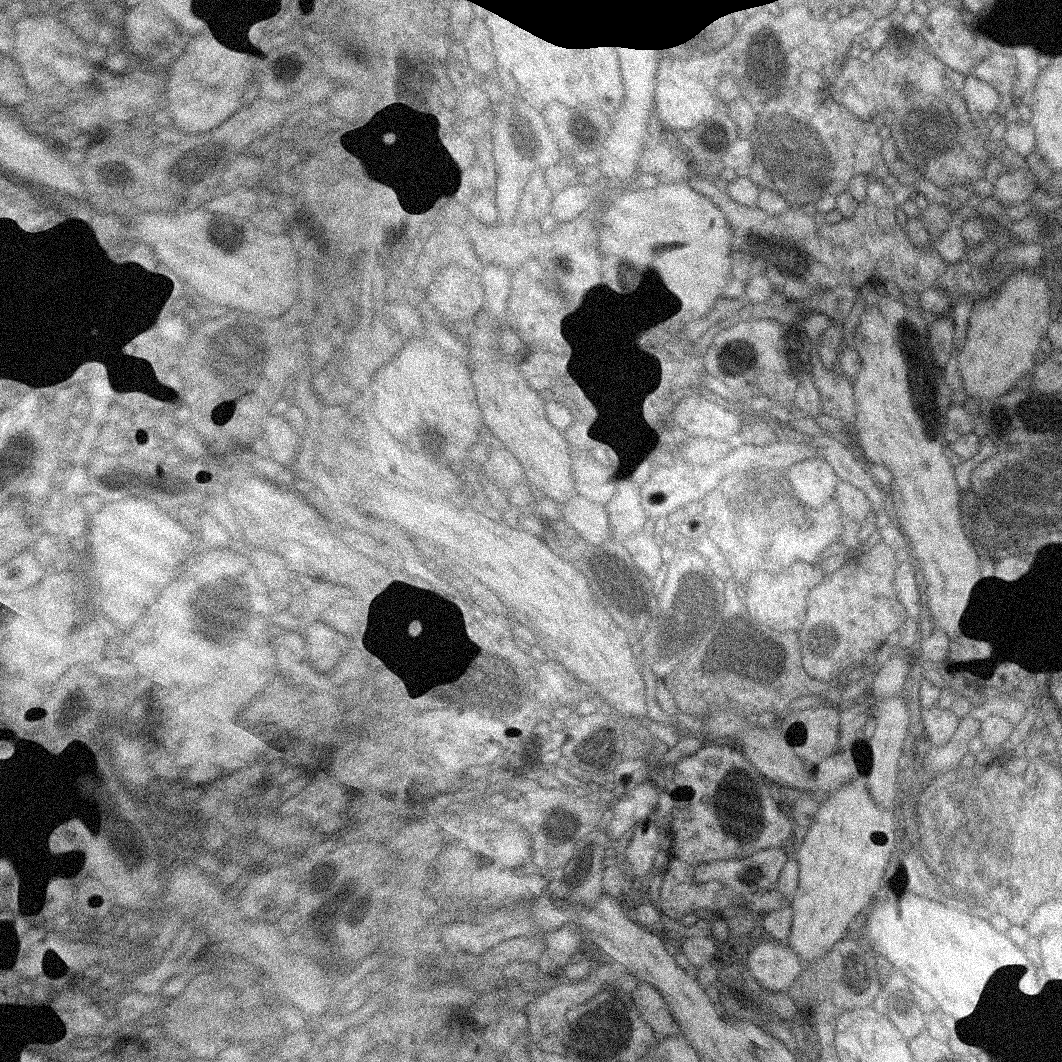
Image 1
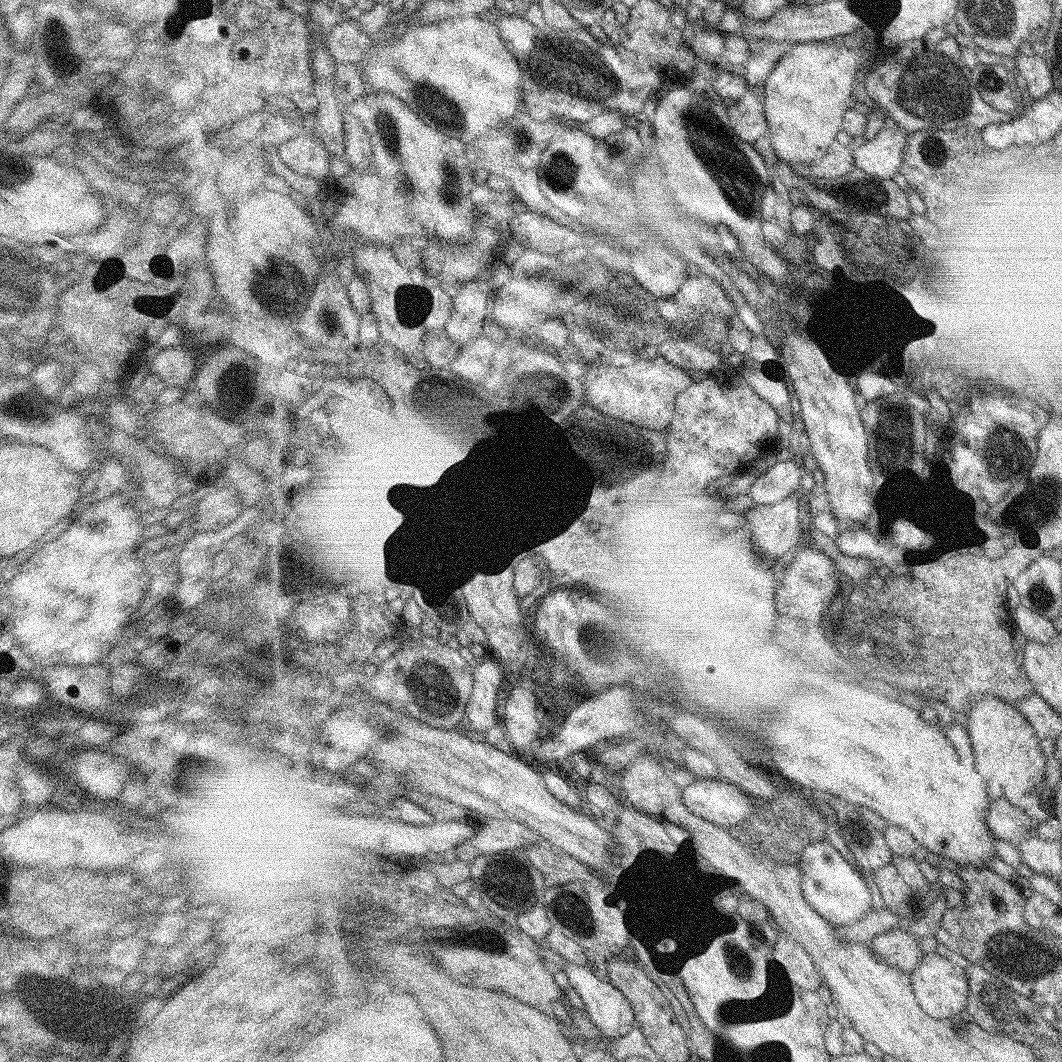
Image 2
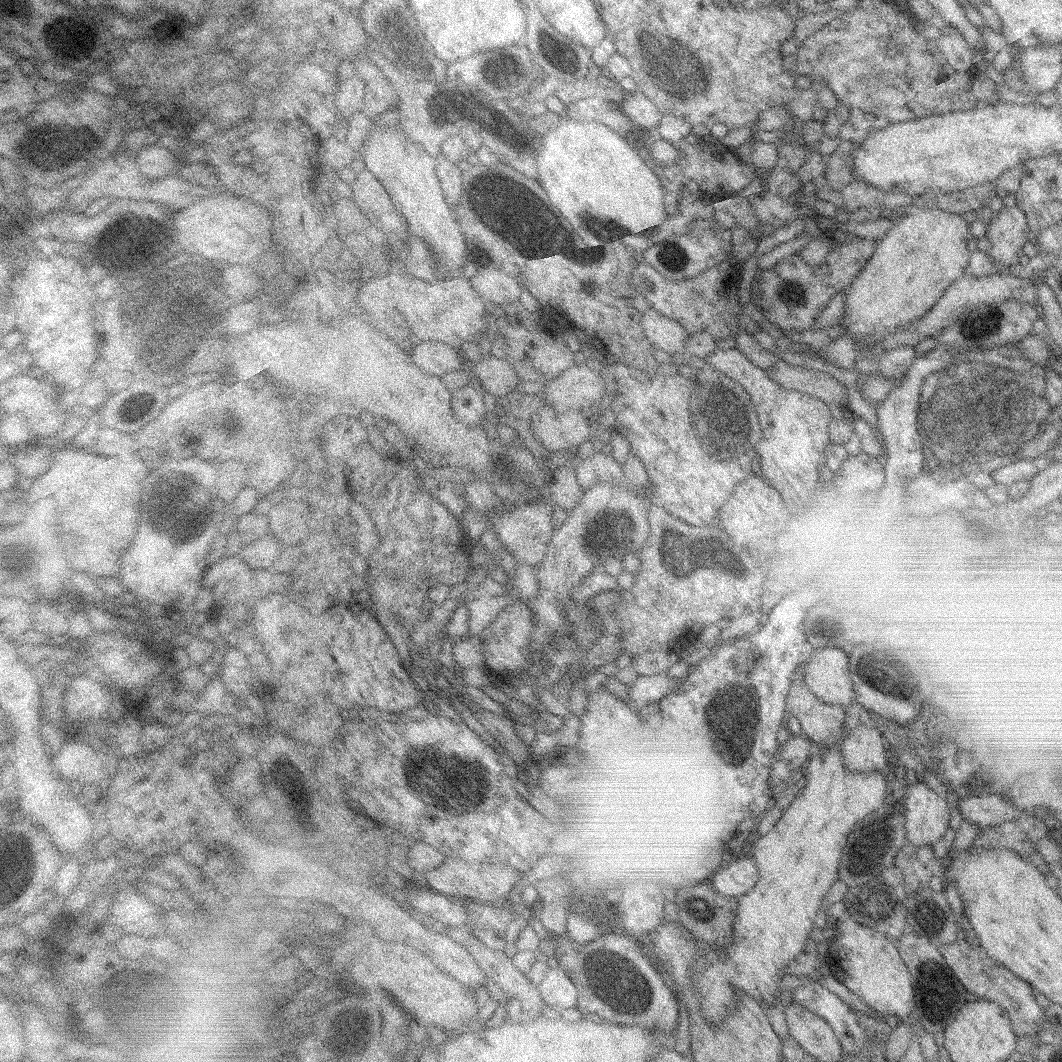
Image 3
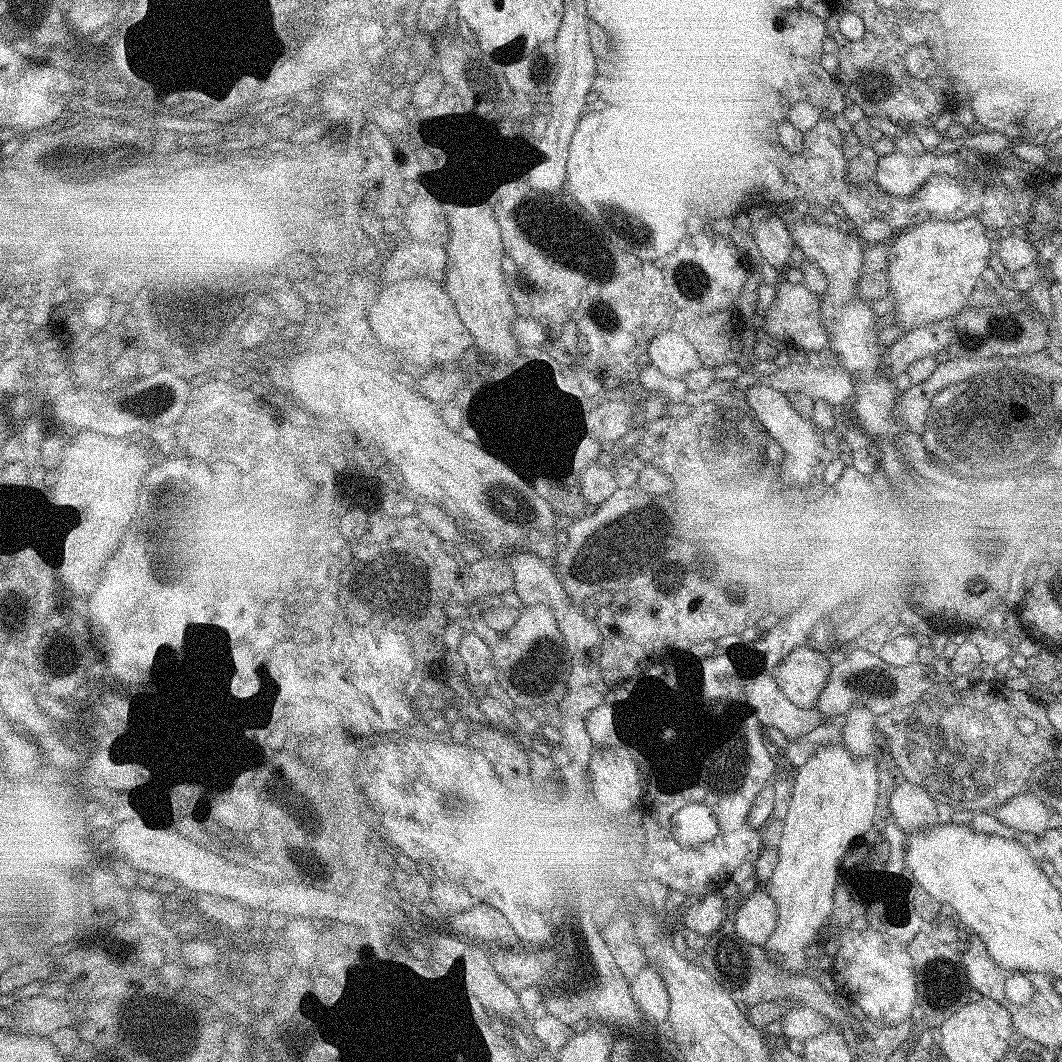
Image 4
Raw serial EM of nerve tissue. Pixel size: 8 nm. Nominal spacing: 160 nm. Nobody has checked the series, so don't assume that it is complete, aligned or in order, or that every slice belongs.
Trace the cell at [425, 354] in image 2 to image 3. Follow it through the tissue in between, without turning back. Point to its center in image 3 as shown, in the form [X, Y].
[498, 377]

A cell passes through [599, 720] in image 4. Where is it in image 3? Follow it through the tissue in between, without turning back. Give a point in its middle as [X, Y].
[649, 689]

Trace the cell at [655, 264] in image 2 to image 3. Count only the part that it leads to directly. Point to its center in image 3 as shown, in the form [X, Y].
[795, 424]

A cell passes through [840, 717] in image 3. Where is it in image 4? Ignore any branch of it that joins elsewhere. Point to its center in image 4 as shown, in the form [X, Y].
[774, 708]

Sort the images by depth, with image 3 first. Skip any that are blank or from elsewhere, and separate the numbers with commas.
3, 4, 1, 2

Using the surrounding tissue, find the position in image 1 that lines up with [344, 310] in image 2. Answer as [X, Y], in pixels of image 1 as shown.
[486, 466]

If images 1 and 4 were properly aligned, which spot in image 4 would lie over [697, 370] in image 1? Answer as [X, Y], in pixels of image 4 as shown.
[655, 295]

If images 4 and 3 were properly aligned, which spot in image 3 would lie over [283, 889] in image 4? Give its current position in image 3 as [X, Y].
[263, 854]

